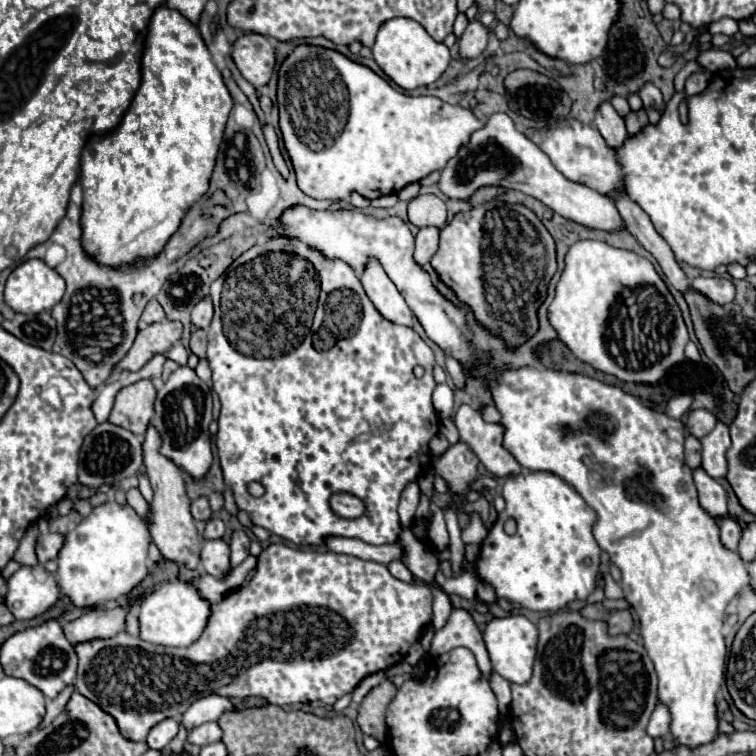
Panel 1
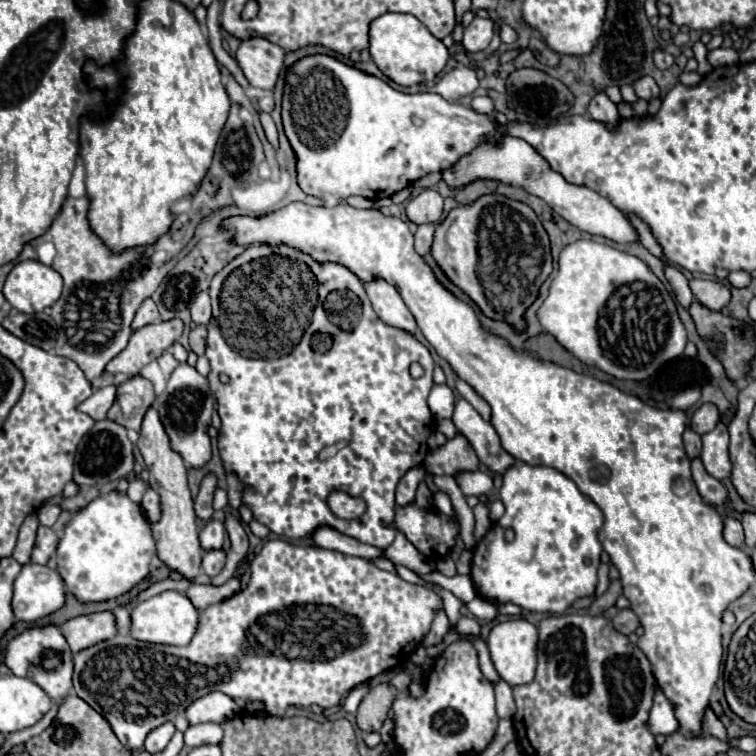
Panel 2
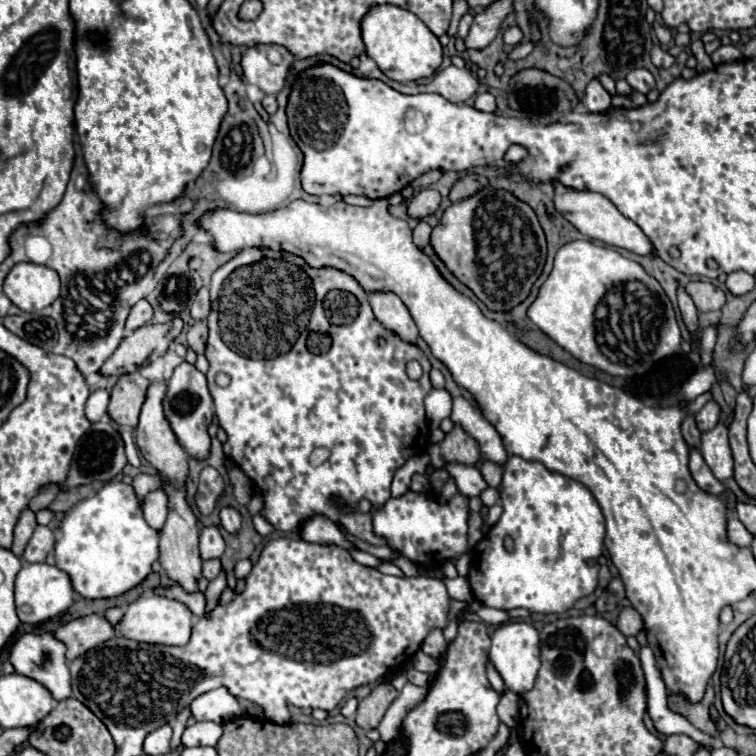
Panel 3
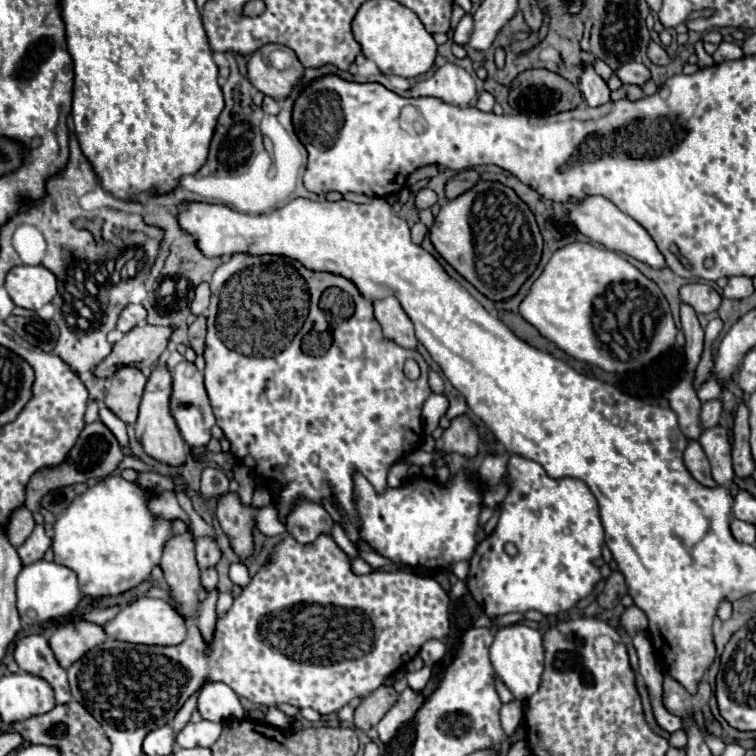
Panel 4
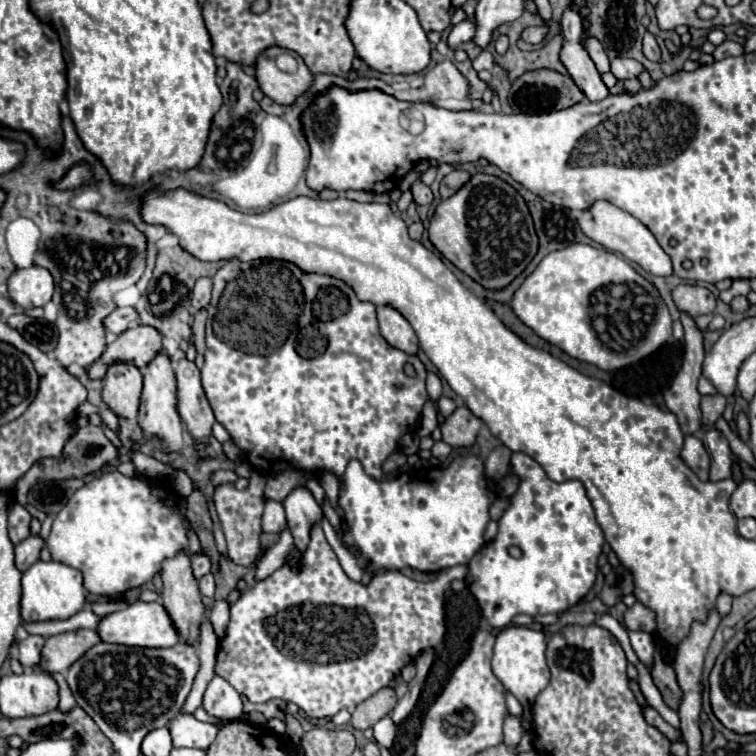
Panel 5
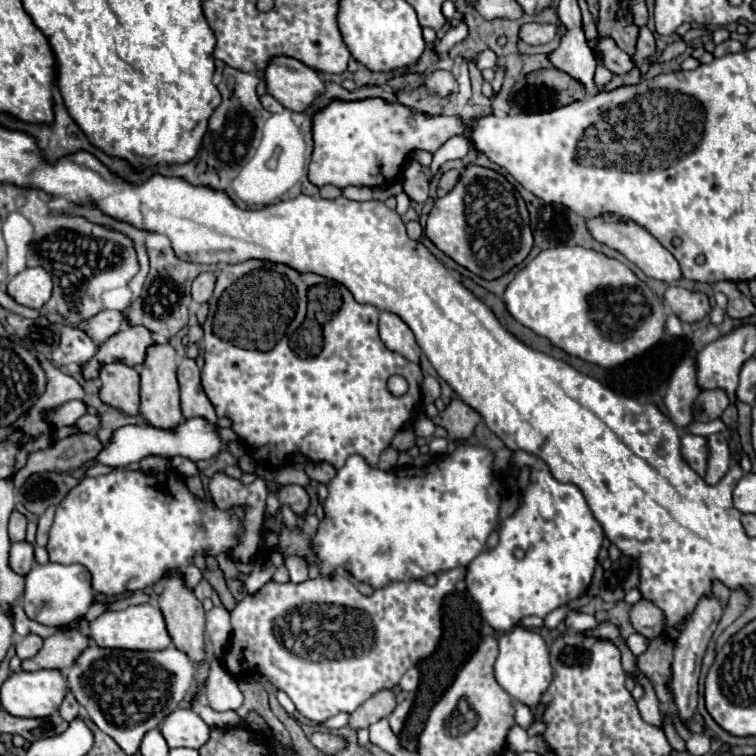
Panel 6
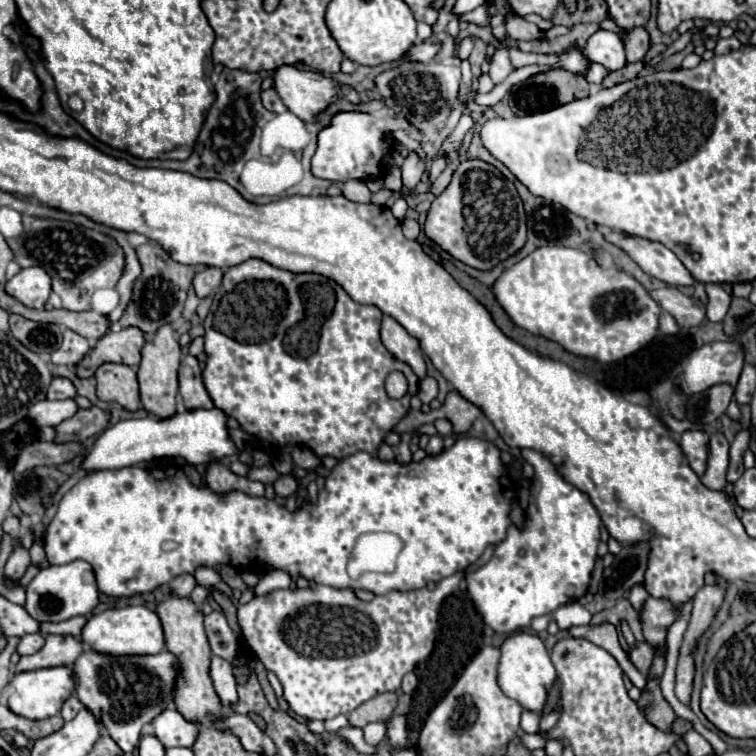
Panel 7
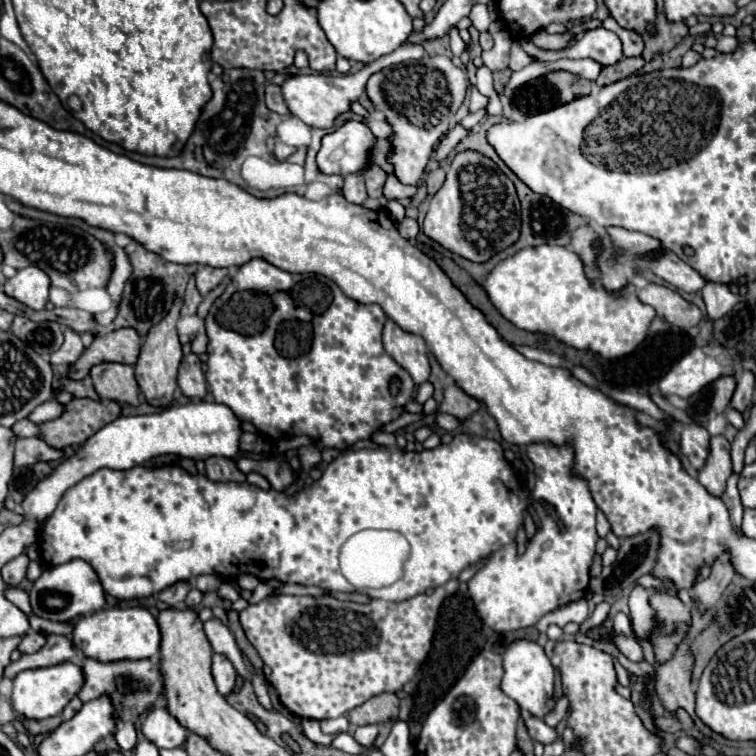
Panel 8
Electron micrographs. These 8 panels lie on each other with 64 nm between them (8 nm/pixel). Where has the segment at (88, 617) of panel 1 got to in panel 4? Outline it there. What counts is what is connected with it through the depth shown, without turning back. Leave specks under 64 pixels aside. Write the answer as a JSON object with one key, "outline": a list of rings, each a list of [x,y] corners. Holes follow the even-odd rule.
{"outline":[[[92,622],[66,624],[54,630],[48,638],[48,644],[62,668],[74,664],[80,656],[84,656],[90,648],[102,644],[106,640],[106,632],[102,626]]]}

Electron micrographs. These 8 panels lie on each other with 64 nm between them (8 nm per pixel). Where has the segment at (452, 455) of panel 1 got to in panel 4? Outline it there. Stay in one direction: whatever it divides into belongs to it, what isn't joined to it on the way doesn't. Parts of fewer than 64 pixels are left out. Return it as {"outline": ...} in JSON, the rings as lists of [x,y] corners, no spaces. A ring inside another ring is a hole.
{"outline":[[[456,416],[444,430],[440,440],[436,440],[436,450],[458,452],[462,456],[474,456],[480,446],[480,434],[472,416]]]}

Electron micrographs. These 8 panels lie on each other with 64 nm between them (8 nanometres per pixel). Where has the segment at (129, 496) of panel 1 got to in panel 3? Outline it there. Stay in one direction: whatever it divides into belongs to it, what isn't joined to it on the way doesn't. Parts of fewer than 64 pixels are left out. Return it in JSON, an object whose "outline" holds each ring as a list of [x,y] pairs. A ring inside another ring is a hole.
{"outline":[[[138,474],[138,476],[134,478],[132,486],[134,486],[134,490],[136,490],[136,496],[144,498],[148,492],[164,488],[164,484],[162,484],[162,482],[164,482],[164,480],[162,480],[162,478],[158,478],[156,474],[154,474],[154,476],[152,476],[152,474]]]}

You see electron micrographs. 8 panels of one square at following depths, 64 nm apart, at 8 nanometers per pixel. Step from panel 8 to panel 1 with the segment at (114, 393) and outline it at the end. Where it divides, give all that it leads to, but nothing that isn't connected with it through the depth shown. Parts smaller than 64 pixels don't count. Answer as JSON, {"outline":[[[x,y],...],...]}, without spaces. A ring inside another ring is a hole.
{"outline":[[[138,380],[130,386],[124,386],[116,394],[108,422],[126,428],[132,434],[144,434],[154,416],[154,400],[156,388],[150,380]]]}

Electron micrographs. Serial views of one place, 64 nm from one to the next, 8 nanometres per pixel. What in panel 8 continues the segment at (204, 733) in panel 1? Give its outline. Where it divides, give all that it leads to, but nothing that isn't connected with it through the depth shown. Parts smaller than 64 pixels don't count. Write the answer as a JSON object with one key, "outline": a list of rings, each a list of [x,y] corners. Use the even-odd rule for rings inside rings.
{"outline":[[[152,708],[152,712],[144,716],[140,732],[158,748],[178,748],[188,736],[188,730],[180,726],[178,720],[172,718],[164,708]]]}

